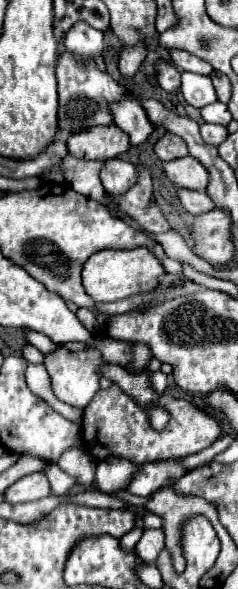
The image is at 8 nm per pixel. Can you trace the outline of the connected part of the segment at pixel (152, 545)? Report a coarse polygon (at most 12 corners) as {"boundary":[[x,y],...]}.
{"boundary":[[144,530],[134,554],[154,564],[164,550],[162,530]]}

